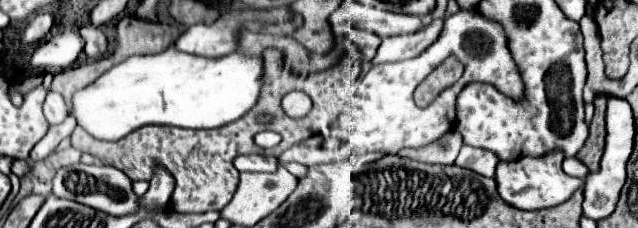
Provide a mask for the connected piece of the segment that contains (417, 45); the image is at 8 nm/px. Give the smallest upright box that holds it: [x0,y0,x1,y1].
[370,19,443,65]

